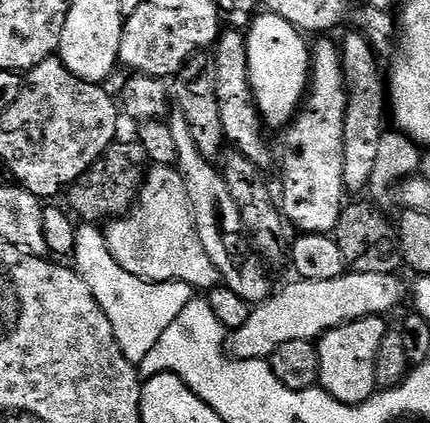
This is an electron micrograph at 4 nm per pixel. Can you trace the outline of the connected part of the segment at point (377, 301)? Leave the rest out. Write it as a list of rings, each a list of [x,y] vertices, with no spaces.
[[[346,272],[335,280],[293,280],[290,286],[283,287],[278,294],[276,291],[250,309],[247,324],[228,335],[228,353],[243,360],[267,360],[279,344],[288,344],[291,340],[313,342],[331,328],[339,328],[348,322],[389,316],[405,298],[405,286],[399,279],[397,274]]]

